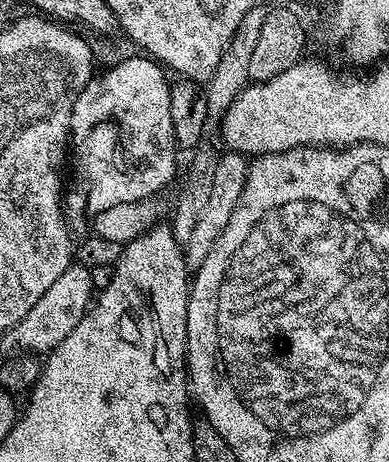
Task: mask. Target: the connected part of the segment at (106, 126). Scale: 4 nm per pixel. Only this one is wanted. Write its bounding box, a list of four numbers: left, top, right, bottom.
[63,58,179,224]

